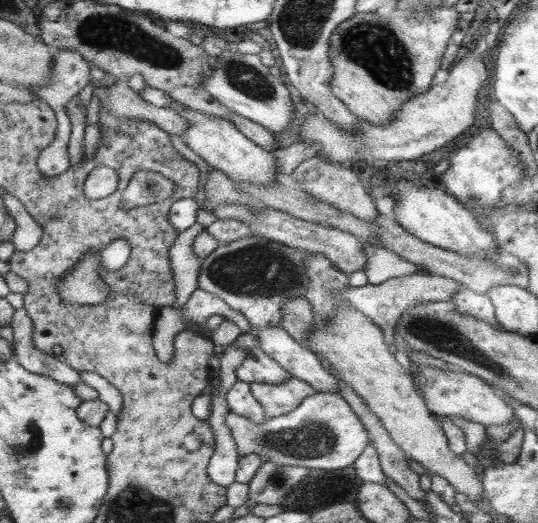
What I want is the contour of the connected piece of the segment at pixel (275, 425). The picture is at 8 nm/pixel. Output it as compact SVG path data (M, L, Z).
M316 392L304 398L295 410L273 418L266 417L261 424L254 424L231 410L225 420L238 446L239 457L255 453L263 462L269 461L278 467L344 469L354 464L370 442L364 424L350 404L341 395L332 392Z

